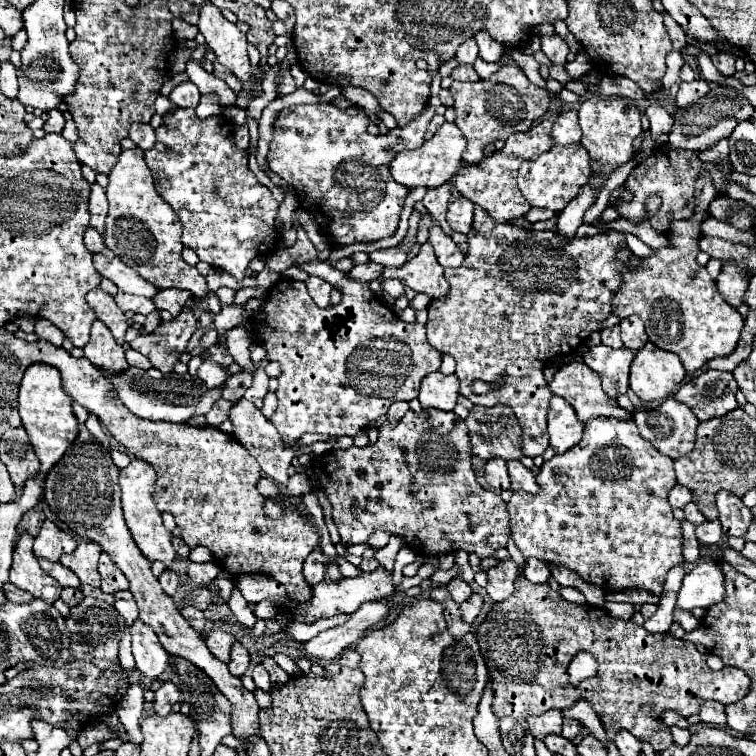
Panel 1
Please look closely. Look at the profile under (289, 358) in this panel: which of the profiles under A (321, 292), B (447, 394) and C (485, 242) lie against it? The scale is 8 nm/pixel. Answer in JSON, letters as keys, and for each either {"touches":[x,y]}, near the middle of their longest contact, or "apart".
{"A":{"touches":[312,298]},"B":{"touches":[422,378]},"C":{"touches":[429,342]}}

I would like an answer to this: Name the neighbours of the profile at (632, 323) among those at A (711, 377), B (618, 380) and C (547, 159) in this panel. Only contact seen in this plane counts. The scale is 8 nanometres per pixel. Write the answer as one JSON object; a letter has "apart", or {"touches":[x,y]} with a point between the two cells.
{"A":"apart","B":{"touches":[630,348]},"C":"apart"}

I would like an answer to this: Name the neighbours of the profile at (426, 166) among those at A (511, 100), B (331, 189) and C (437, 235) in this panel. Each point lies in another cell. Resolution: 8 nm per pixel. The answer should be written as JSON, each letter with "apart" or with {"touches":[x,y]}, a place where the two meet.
{"A":{"touches":[461,134]},"B":{"touches":[393,159]},"C":"apart"}

